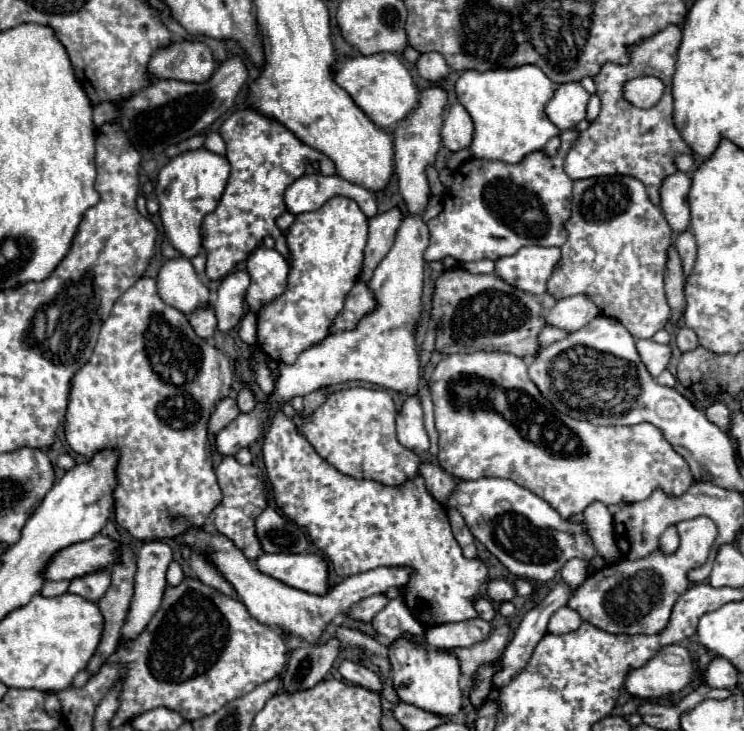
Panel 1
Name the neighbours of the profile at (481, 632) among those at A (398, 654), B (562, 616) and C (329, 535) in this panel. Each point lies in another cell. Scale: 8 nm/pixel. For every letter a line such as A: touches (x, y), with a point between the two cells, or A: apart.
A: touches (435, 648)
B: apart
C: touches (456, 621)

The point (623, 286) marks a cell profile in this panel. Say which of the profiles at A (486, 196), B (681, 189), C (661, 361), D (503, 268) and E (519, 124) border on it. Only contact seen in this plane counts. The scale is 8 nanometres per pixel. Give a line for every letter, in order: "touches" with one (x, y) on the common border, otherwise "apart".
A: touches (569, 214)
B: touches (665, 219)
C: touches (643, 338)
D: touches (554, 269)
E: apart

